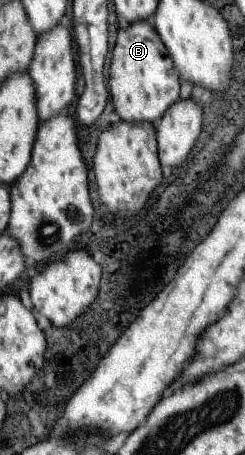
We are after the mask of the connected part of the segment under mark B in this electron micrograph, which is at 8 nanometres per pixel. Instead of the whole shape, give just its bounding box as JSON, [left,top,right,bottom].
[109,19,179,124]

